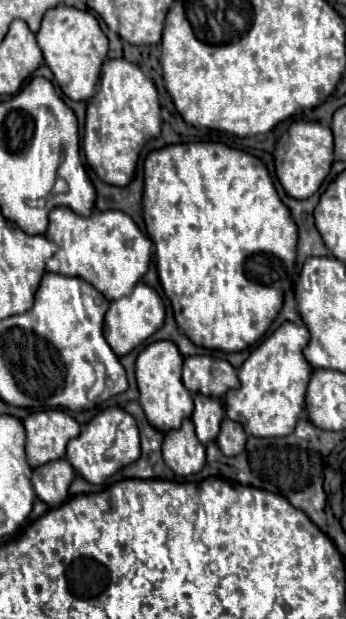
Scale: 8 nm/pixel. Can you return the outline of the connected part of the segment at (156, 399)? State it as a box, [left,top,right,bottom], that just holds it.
[135,341,193,433]

